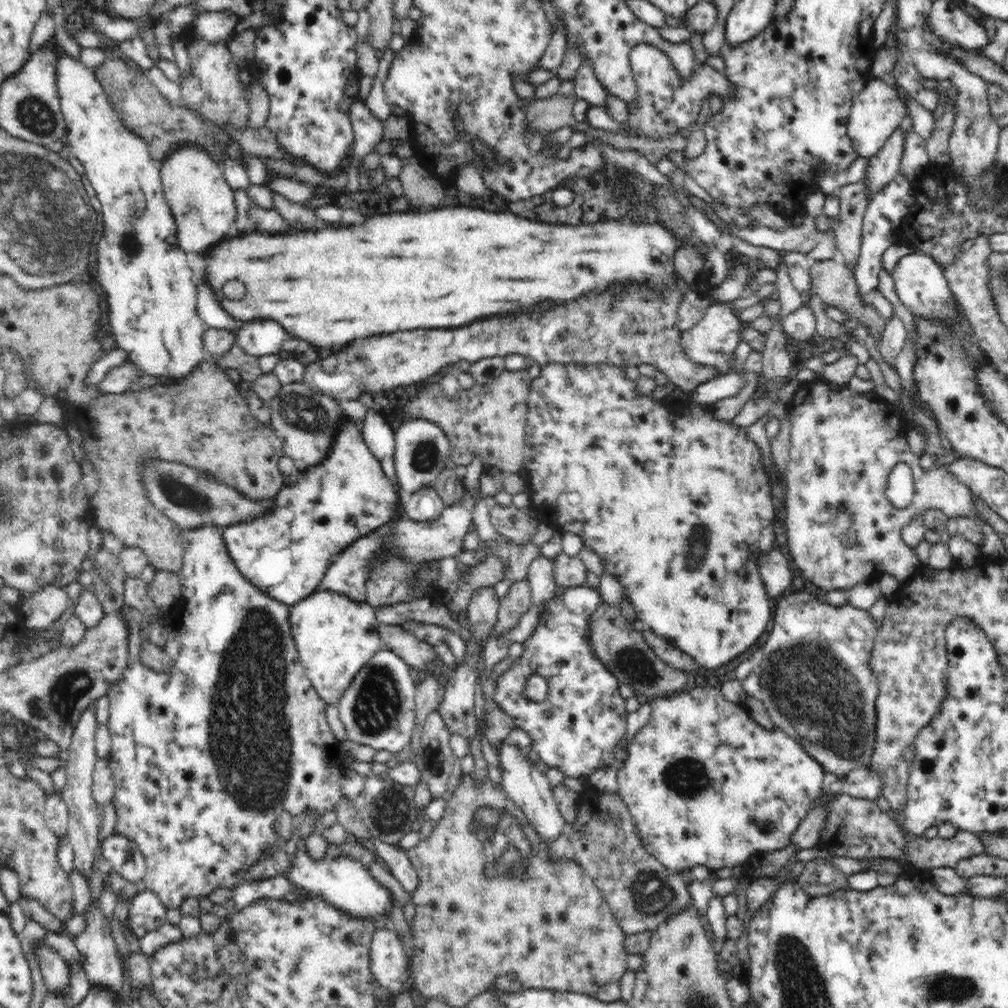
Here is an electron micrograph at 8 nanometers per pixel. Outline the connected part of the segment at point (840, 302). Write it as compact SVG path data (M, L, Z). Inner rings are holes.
M827 259L814 262L809 275L811 276L812 289L820 296L824 304L838 308L850 320L858 320L858 324L866 325L870 329L870 333L874 335L874 342L877 344L887 320L872 305L864 303L863 297L859 296L853 271L846 265L840 265L834 260Z

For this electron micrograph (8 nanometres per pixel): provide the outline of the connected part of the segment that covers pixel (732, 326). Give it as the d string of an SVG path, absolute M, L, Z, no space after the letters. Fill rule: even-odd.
M712 302L706 308L706 314L698 324L695 324L690 330L682 331L680 345L694 363L714 367L720 371L720 374L725 375L734 370L730 363L734 362L734 350L742 340L740 338L742 327L742 322L732 313L728 304Z

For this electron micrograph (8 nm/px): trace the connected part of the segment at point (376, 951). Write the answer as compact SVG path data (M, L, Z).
M378 927L370 949L370 967L377 982L393 995L408 989L408 956L396 931Z

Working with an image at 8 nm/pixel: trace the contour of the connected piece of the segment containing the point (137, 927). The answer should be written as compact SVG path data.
M140 885L140 891L138 891L132 898L129 904L129 913L127 914L127 922L129 922L129 930L133 932L134 937L140 939L147 932L157 929L161 923L164 923L166 919L166 905L158 899L154 891L143 888Z

